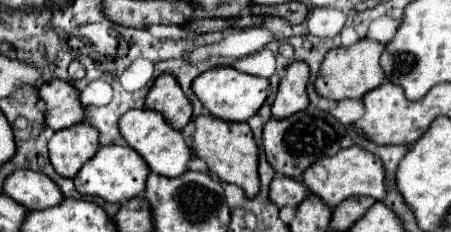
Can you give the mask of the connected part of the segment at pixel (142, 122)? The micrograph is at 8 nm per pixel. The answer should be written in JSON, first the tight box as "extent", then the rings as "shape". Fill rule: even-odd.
{"extent":[120,108,192,176],"shape":[[[148,108],[144,110],[130,110],[122,116],[120,120],[120,132],[122,138],[128,142],[130,148],[134,148],[150,166],[152,172],[160,174],[160,176],[182,176],[184,170],[188,170],[188,162],[192,158],[192,146],[186,144],[182,130],[176,130],[168,124],[168,120],[164,120],[164,116],[160,116],[160,112],[152,112]]]}

